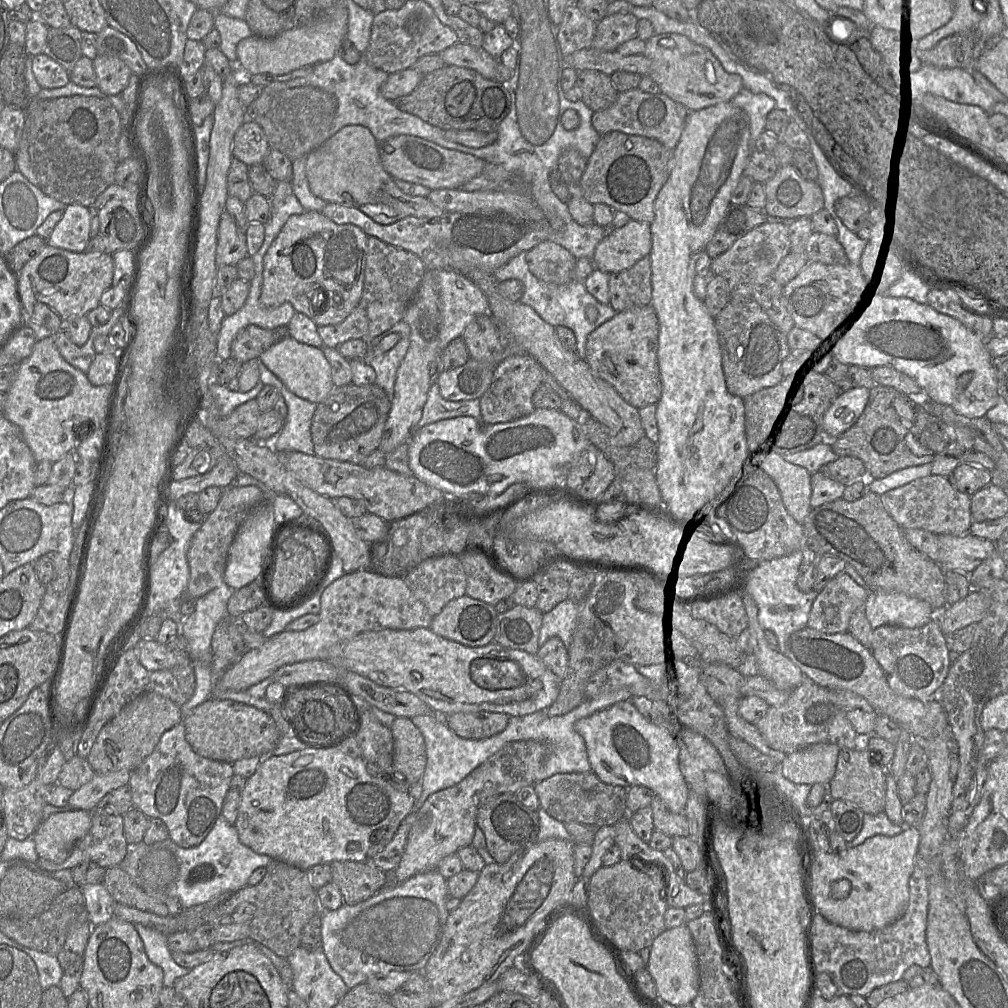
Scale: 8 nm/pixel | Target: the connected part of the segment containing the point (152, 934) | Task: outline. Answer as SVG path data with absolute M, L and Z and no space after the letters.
M135 924L135 928L149 960L163 970L163 985L173 987L174 981L191 969L181 967L174 961L168 946L168 935L142 924Z

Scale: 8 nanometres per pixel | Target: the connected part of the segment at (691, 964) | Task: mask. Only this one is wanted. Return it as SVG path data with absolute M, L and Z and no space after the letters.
M686 924L666 929L654 940L646 969L656 984L660 1001L677 1007L692 1003L699 991L699 969L694 940Z

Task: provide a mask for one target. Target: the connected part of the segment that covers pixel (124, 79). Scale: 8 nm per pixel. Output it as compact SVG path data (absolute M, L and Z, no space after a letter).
M96 55L93 59L96 87L105 95L119 95L132 75L129 67L120 59Z

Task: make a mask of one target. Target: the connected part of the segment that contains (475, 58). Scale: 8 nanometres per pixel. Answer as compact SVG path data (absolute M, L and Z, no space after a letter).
M459 42L438 55L445 65L473 69L487 79L495 79L498 59L492 57L481 46L475 47Z

